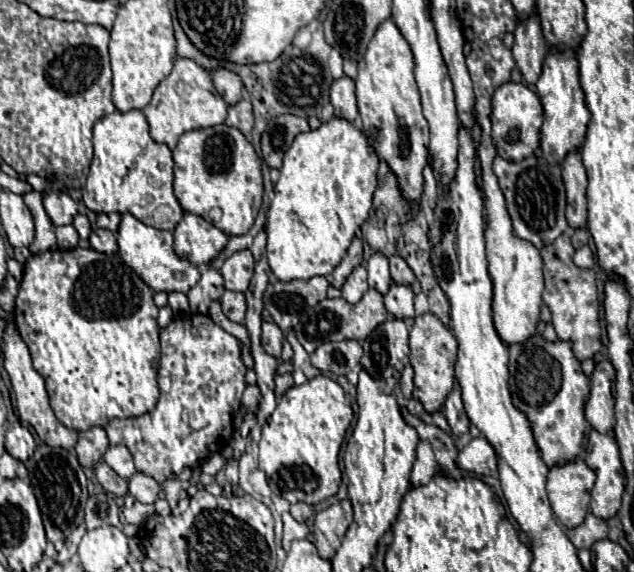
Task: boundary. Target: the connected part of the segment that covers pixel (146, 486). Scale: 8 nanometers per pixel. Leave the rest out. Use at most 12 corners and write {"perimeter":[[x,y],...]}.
{"perimeter":[[137,471],[127,479],[129,493],[141,503],[155,503],[159,483]]}

